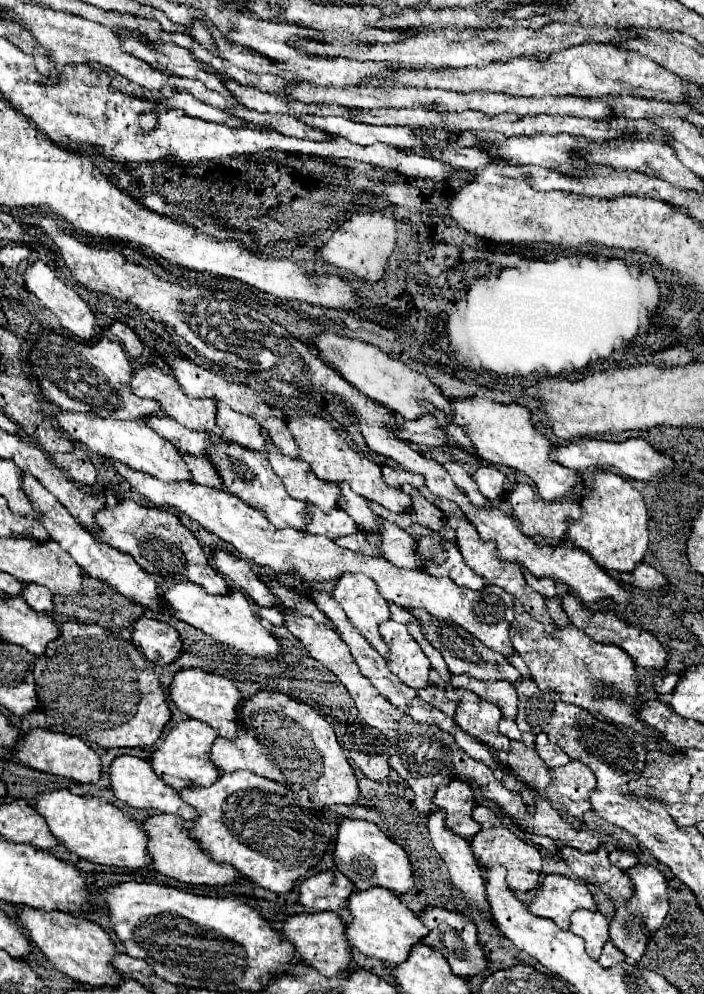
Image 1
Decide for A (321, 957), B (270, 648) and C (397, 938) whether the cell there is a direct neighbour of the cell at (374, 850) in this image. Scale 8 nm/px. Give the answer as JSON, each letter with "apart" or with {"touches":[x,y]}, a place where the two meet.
{"A":"apart","B":"apart","C":{"touches":[378,886]}}

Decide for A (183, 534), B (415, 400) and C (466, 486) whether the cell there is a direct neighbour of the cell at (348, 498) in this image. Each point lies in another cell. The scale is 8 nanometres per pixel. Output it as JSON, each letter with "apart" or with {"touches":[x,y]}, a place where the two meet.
{"A":"apart","B":"apart","C":"apart"}

